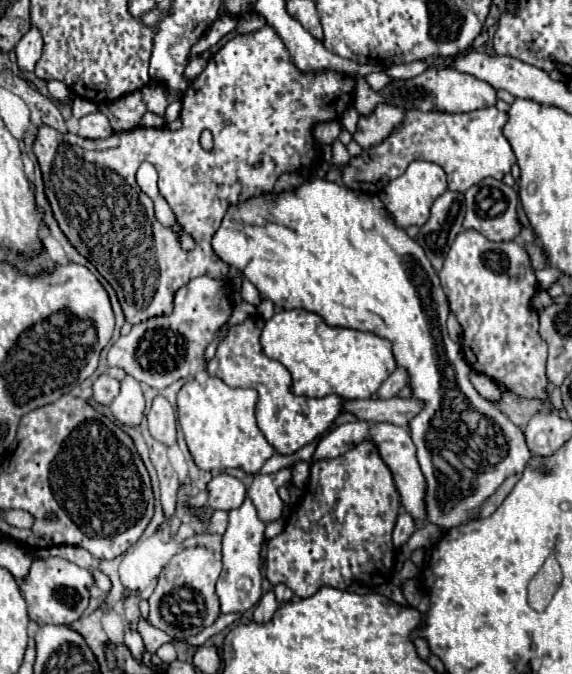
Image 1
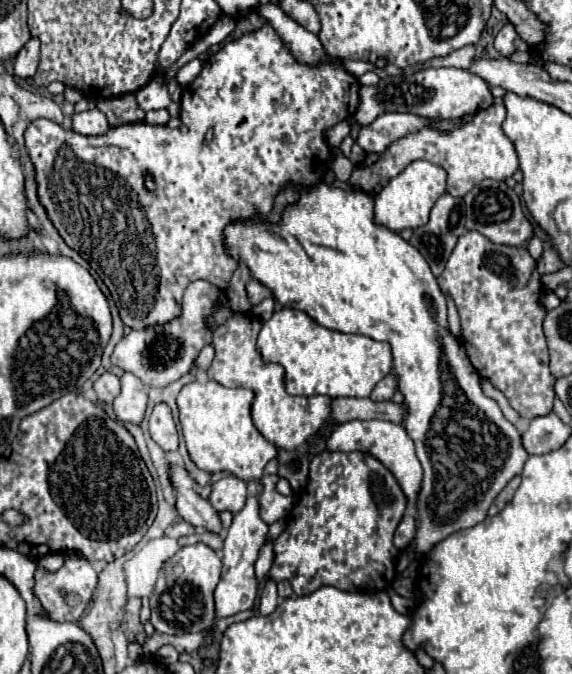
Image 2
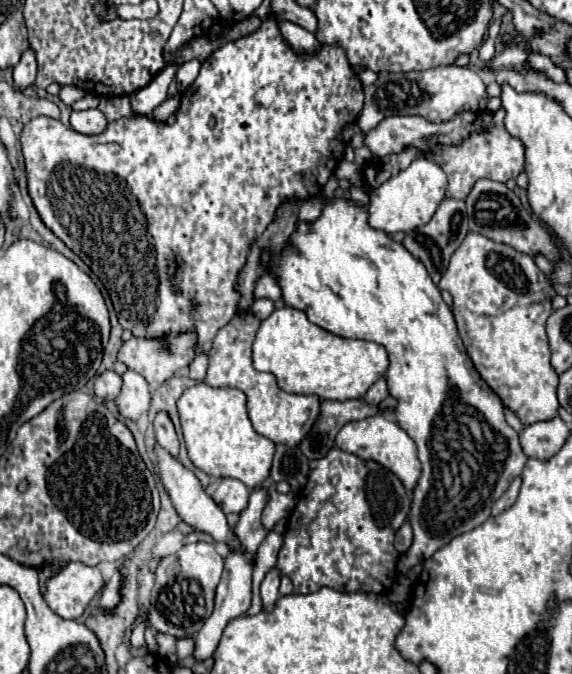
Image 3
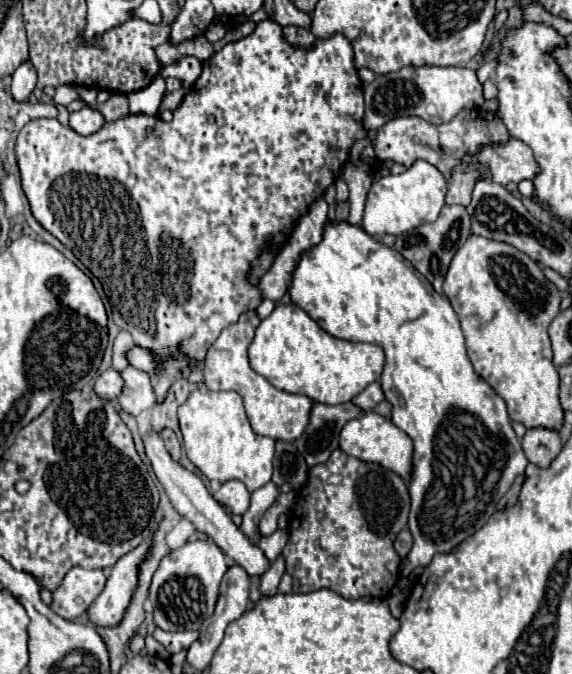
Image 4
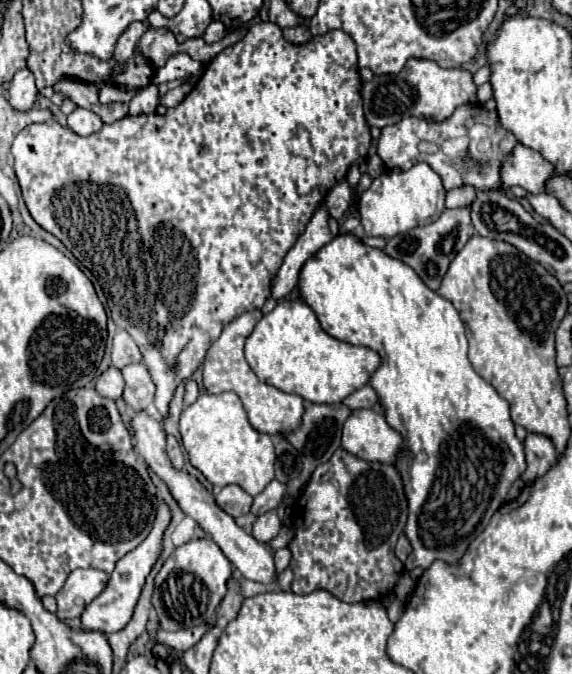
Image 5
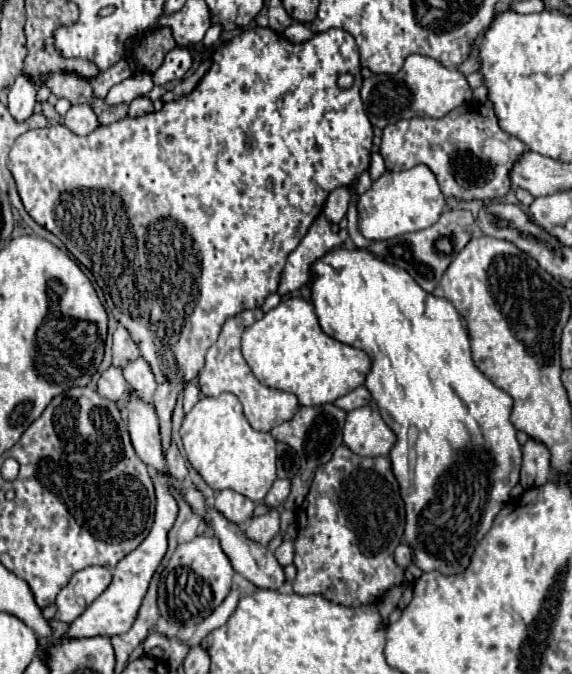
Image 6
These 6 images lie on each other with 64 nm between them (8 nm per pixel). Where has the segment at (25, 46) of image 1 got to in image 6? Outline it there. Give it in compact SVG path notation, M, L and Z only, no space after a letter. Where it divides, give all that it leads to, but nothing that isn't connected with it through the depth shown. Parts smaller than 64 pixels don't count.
M22 74L10 88L8 88L8 110L16 122L24 122L32 116L36 104L36 84L30 76Z

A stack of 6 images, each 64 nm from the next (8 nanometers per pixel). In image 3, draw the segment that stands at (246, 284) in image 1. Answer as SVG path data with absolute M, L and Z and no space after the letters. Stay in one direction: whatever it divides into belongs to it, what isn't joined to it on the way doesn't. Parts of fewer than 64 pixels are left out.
M264 274L264 276L256 282L254 298L270 298L270 300L280 300L280 298L282 298L280 284L278 284L278 280L276 280L274 274Z

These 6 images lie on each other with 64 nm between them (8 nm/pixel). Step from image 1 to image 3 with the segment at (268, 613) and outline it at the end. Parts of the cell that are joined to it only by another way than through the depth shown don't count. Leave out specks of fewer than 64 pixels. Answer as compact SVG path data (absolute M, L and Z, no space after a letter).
M272 568L264 582L262 582L262 588L260 588L260 594L262 594L262 602L264 602L264 610L272 610L274 608L274 602L278 600L278 586L280 586L280 570L278 568Z

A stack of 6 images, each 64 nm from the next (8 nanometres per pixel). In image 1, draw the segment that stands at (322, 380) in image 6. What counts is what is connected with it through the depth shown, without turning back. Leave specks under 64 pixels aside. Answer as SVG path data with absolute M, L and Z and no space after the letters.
M280 310L276 312L262 330L260 336L262 350L268 358L284 364L292 374L292 392L298 396L324 398L336 394L342 398L370 398L378 386L396 370L396 360L392 356L392 344L384 338L374 336L372 332L358 332L348 328L332 328L322 322L318 314L306 310Z

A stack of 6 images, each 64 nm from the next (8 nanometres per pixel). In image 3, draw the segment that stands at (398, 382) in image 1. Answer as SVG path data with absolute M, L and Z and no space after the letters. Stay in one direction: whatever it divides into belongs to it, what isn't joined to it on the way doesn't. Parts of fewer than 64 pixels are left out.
M380 378L376 384L372 384L370 388L368 388L368 392L364 394L364 402L366 404L370 404L370 406L378 406L384 398L388 396L388 388L386 388L386 380L384 378Z

